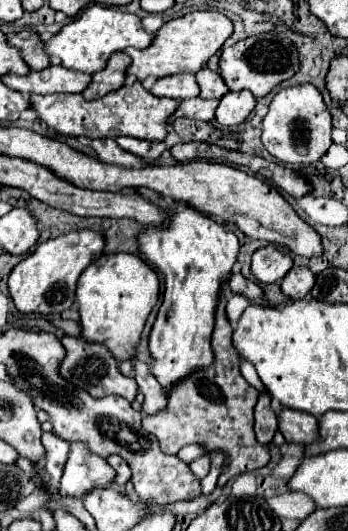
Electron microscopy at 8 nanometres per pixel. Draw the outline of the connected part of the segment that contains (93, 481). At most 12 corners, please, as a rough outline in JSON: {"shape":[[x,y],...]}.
{"shape":[[71,445],[61,495],[83,499],[115,469],[85,445]]}

